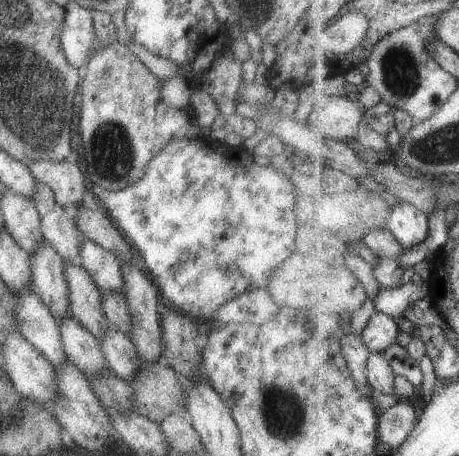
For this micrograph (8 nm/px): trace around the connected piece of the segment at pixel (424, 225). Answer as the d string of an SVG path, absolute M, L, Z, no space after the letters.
M401 200L389 219L388 229L406 249L410 249L429 238L430 222L430 214L409 201Z

